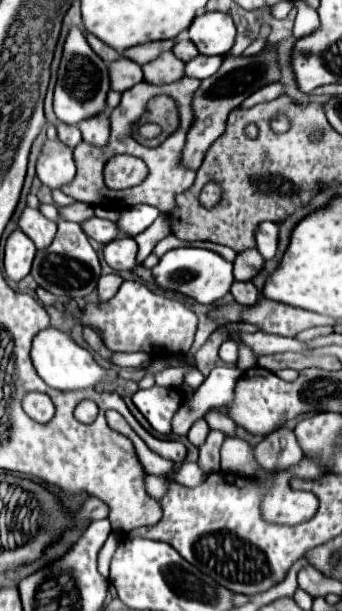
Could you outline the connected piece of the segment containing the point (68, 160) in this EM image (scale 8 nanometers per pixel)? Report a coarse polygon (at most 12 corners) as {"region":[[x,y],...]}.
{"region":[[47,139],[35,171],[43,185],[63,187],[75,177],[73,149]]}

